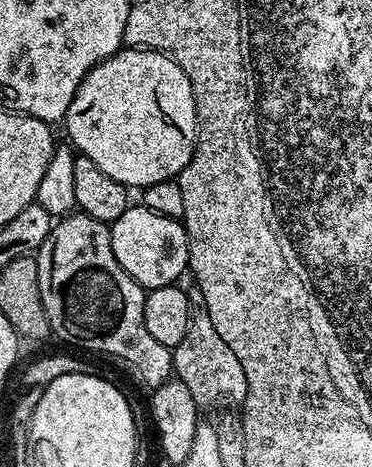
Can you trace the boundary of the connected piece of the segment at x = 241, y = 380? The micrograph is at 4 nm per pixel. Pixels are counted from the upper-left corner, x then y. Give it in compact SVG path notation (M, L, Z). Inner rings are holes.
M193 285L188 288L188 292L191 317L187 337L183 337L183 341L179 341L179 345L172 348L173 375L181 379L187 389L191 389L191 397L196 401L198 408L236 408L244 404L247 393L247 377L243 377L243 365L239 365L235 353L227 349L223 337L215 333L215 325L211 325L211 317L205 308L201 290Z

